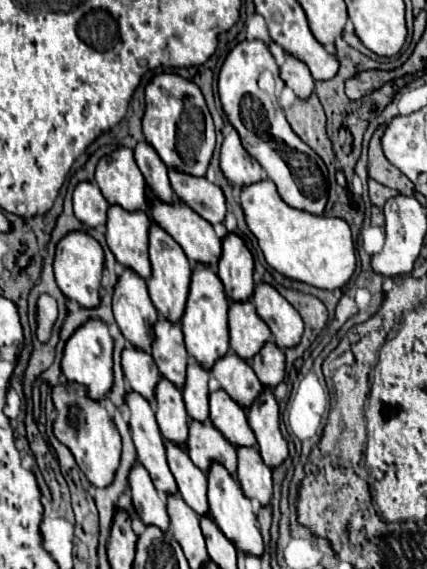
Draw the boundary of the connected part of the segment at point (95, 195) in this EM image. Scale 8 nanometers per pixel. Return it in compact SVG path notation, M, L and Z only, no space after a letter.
M81 181L73 191L73 209L81 223L89 227L105 225L107 221L107 199L103 199L103 193L95 183Z

